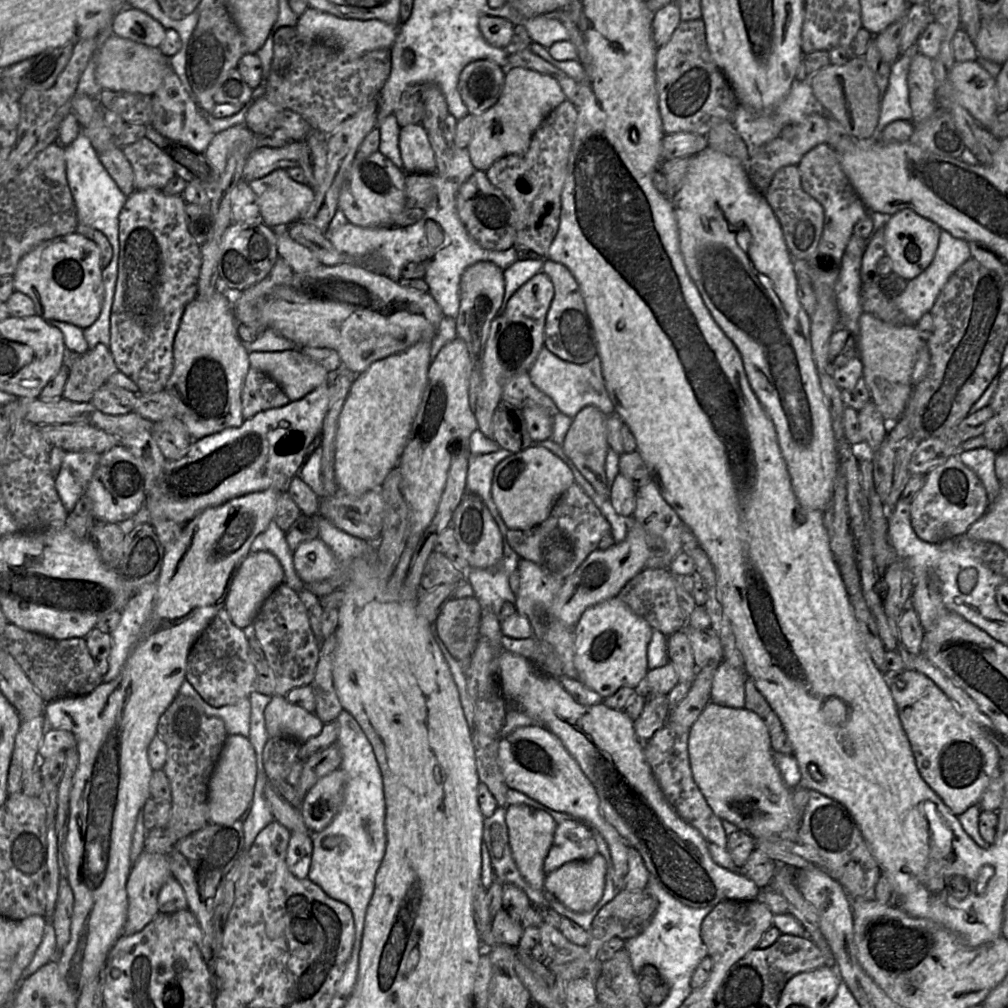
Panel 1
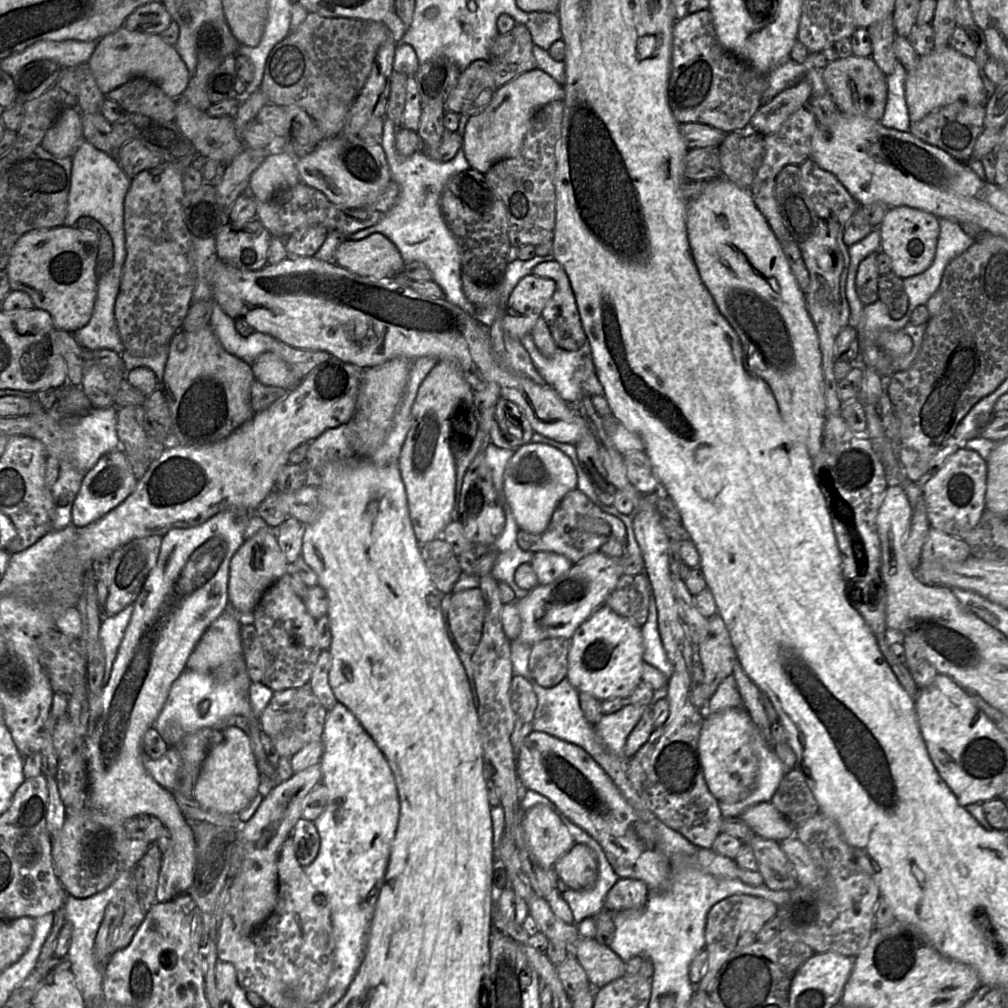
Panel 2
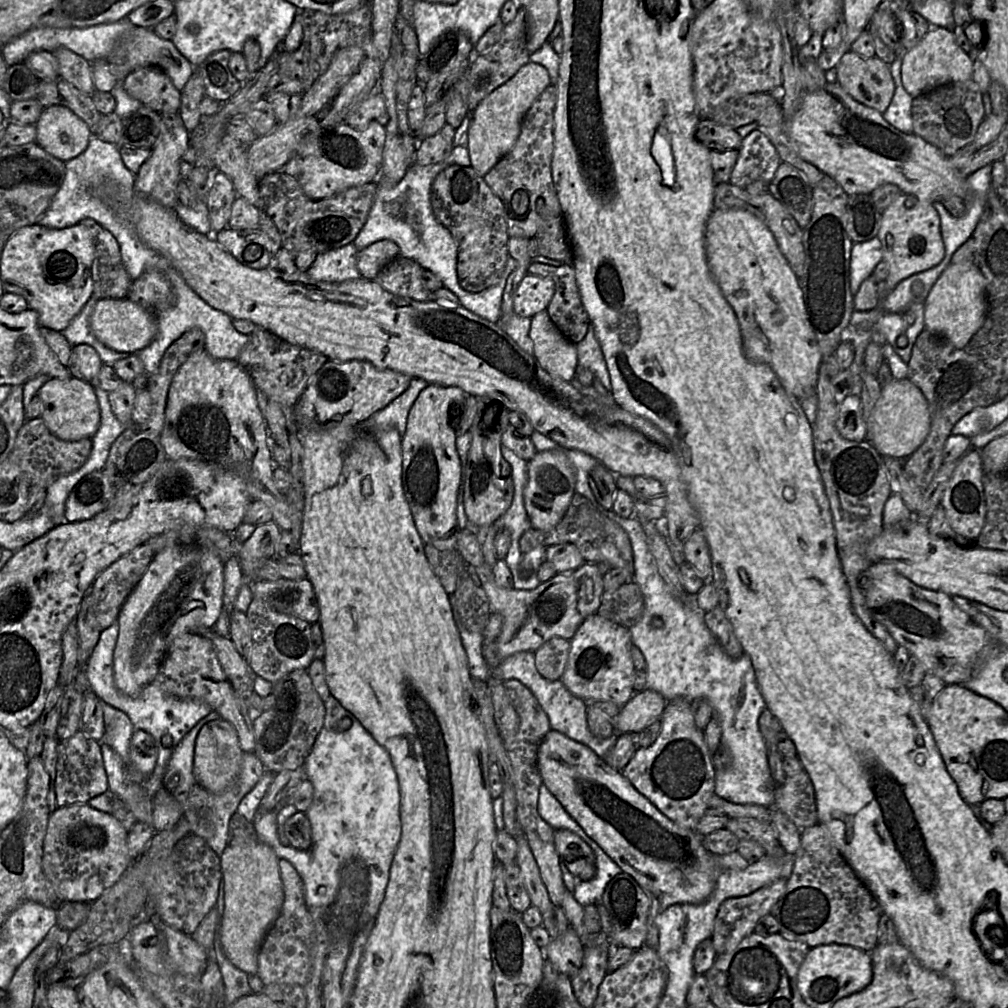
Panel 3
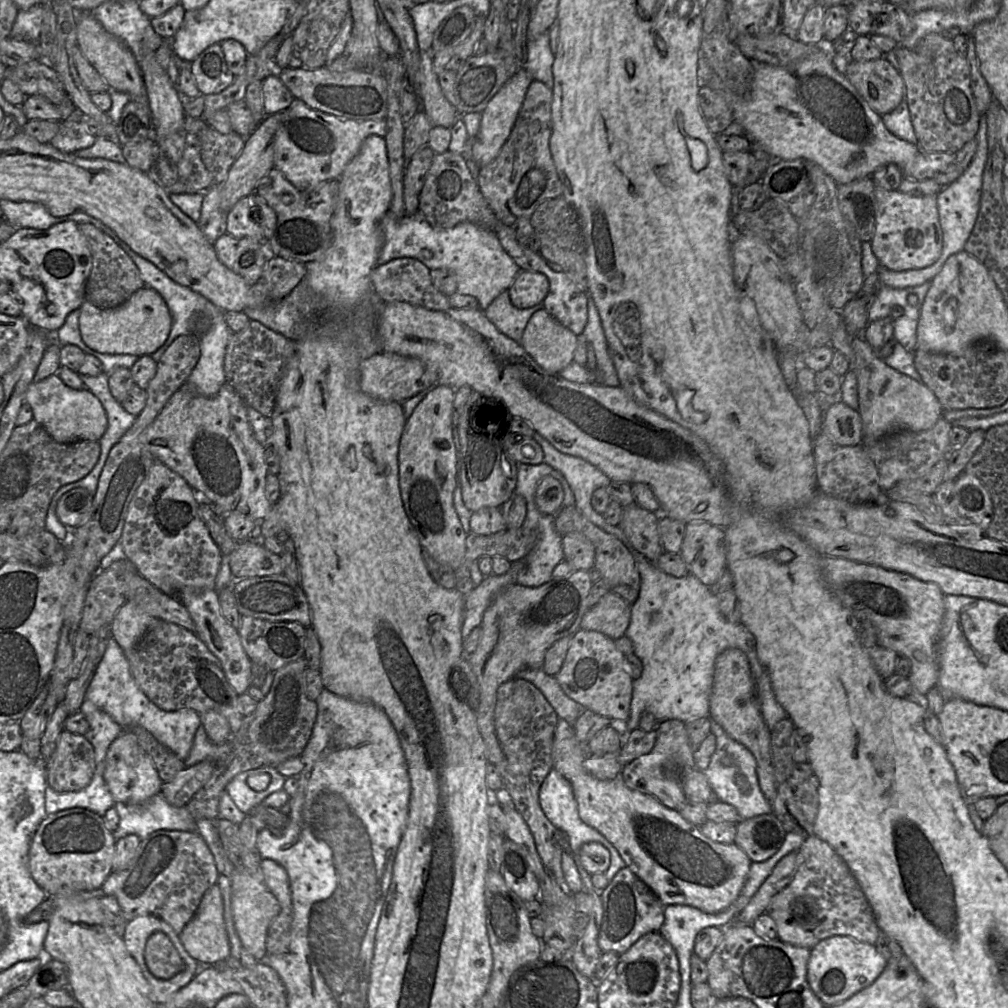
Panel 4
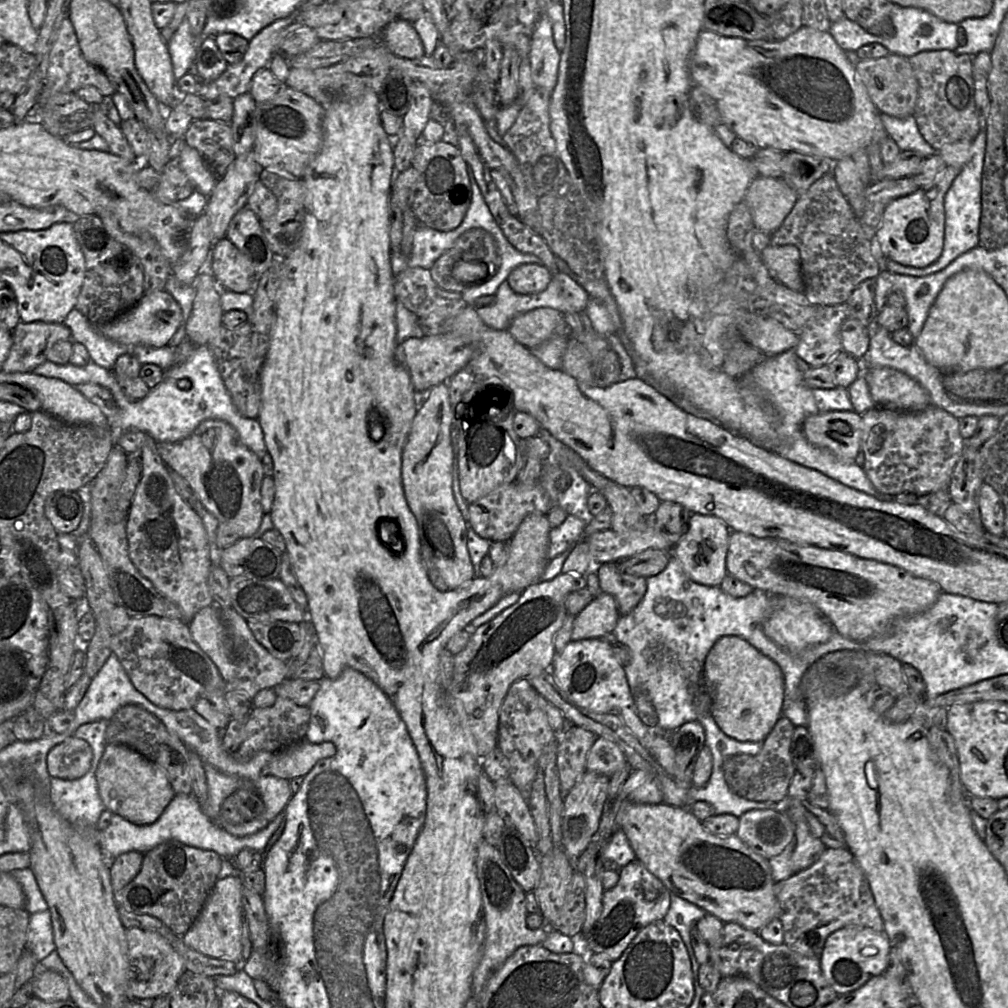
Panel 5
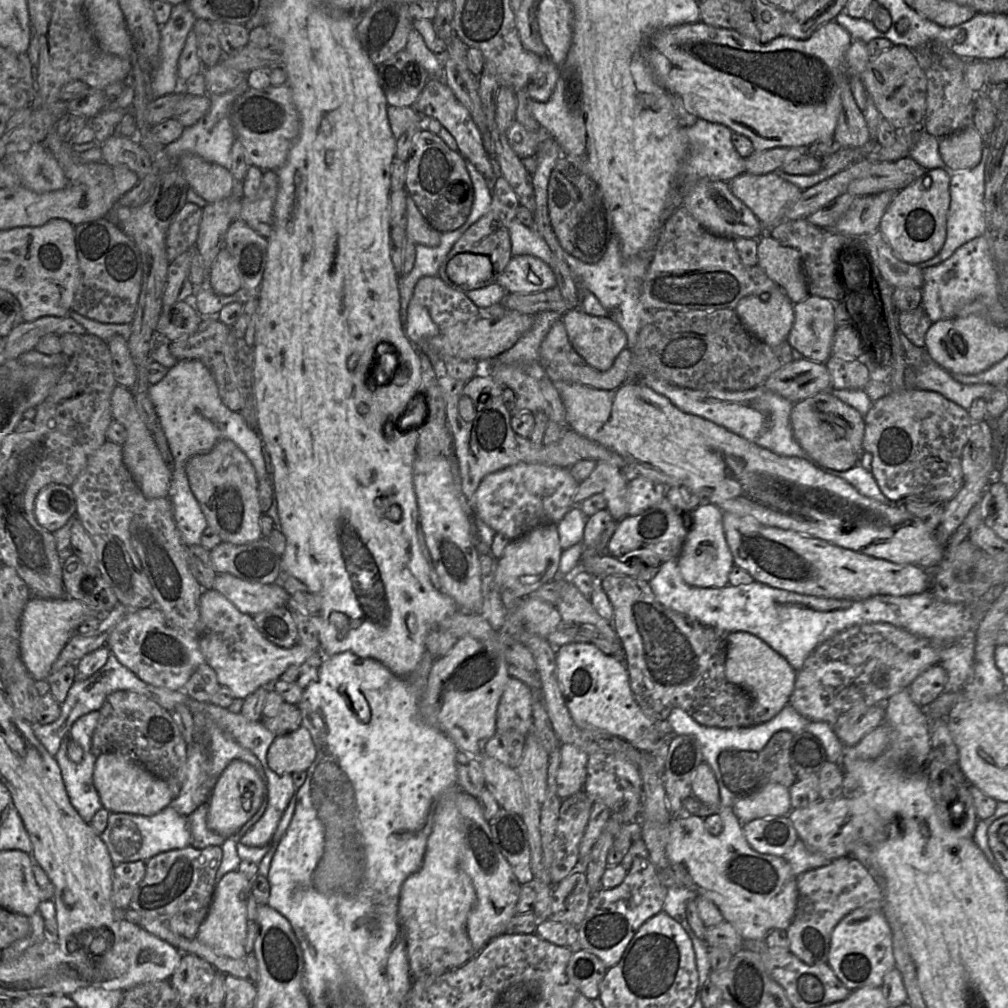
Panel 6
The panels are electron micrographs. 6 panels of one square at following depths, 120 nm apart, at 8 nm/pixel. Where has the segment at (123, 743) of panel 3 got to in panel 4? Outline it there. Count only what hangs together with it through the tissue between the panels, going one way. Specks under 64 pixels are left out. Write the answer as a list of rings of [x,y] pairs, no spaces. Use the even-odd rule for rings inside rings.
[[[87,699],[84,700],[79,712],[82,712],[89,722],[89,730],[84,736],[94,747],[95,769],[98,763],[103,763],[105,767],[110,745],[125,731],[125,728]]]

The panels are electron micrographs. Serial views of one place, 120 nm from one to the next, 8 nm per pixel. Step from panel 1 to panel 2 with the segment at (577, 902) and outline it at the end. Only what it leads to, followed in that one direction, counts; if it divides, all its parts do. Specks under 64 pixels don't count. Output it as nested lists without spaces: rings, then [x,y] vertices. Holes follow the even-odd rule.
[[[575,844],[553,866],[558,878],[573,890],[593,887],[598,877],[598,863],[594,851],[584,844]]]

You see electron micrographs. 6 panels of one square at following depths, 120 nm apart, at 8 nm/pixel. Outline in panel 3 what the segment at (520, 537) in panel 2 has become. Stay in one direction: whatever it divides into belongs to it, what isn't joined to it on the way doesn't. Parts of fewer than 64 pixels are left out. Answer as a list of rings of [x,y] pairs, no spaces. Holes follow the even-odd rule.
[[[574,493],[570,504],[560,522],[548,531],[527,530],[520,538],[522,552],[529,552],[539,545],[546,547],[572,543],[578,547],[586,562],[598,564],[605,562],[611,568],[621,568],[628,572],[628,581],[634,581],[635,566],[630,538],[626,531],[616,522],[596,510],[593,504],[583,495]]]

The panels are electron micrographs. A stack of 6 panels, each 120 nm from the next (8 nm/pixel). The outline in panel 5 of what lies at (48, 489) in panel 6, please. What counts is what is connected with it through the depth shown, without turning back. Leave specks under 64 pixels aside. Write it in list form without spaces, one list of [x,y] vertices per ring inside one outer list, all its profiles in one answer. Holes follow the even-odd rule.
[[[57,491],[45,503],[45,515],[57,533],[71,533],[83,515],[83,503],[76,491]]]

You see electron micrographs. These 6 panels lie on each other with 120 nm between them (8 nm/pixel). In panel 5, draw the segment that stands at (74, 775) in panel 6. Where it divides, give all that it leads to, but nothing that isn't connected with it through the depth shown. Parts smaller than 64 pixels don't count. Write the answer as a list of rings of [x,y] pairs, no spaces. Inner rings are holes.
[[[91,765],[89,771],[79,779],[64,780],[53,777],[50,779],[50,802],[56,812],[71,824],[82,822],[96,825],[102,812],[106,809],[99,794],[95,767],[96,765]]]

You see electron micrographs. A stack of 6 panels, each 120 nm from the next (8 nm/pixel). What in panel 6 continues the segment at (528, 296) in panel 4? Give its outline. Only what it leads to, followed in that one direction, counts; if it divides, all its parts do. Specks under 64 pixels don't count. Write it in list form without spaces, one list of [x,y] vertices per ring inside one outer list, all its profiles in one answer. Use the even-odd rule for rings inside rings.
[[[518,255],[511,257],[496,283],[502,286],[506,293],[536,293],[555,287],[557,280],[552,268],[541,259],[531,255]]]

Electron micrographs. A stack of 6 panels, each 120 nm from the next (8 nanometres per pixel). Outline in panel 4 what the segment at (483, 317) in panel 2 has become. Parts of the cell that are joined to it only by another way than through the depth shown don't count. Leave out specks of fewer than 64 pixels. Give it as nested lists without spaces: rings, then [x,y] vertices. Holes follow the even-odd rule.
[[[389,209],[388,213],[385,215],[385,217],[382,220],[381,226],[382,226],[382,231],[383,231],[383,245],[382,245],[379,258],[378,258],[378,266],[381,266],[396,258],[407,257],[407,258],[415,258],[421,261],[430,270],[441,269],[441,268],[451,270],[457,276],[457,281],[458,281],[457,292],[462,295],[470,295],[470,296],[475,297],[478,300],[479,308],[482,311],[487,309],[487,307],[493,302],[493,300],[497,296],[499,296],[503,291],[508,290],[510,288],[511,284],[513,283],[517,275],[520,273],[520,271],[526,271],[526,270],[521,270],[519,266],[515,263],[513,258],[506,252],[506,250],[503,248],[495,231],[482,228],[471,222],[462,222],[450,229],[438,229],[429,224],[429,222],[426,220],[425,216],[420,212],[420,210],[418,210],[416,213],[412,215],[404,215],[402,218],[398,219],[398,218],[392,217],[390,213],[390,209]]]

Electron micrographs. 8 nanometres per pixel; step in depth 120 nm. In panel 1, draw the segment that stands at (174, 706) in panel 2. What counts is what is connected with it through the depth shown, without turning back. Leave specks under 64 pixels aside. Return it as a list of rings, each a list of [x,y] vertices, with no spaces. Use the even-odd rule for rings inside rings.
[[[186,679],[179,689],[179,694],[194,699],[207,716],[220,718],[225,724],[228,735],[238,734],[249,738],[251,721],[250,697],[243,698],[231,705],[213,707],[204,700]]]

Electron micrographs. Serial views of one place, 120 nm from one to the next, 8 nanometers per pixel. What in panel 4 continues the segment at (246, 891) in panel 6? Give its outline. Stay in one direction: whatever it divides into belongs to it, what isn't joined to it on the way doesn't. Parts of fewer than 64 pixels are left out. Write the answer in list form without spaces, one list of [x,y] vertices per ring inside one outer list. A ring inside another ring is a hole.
[[[218,884],[206,891],[194,918],[180,934],[180,939],[190,956],[202,965],[215,966],[230,958],[224,903]]]

